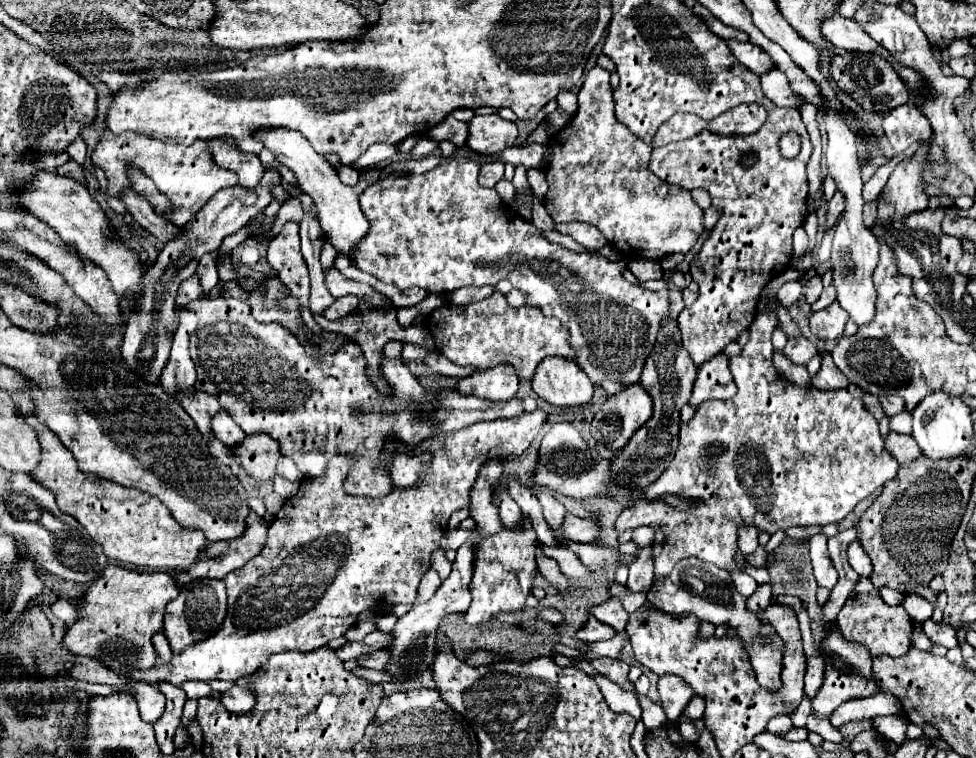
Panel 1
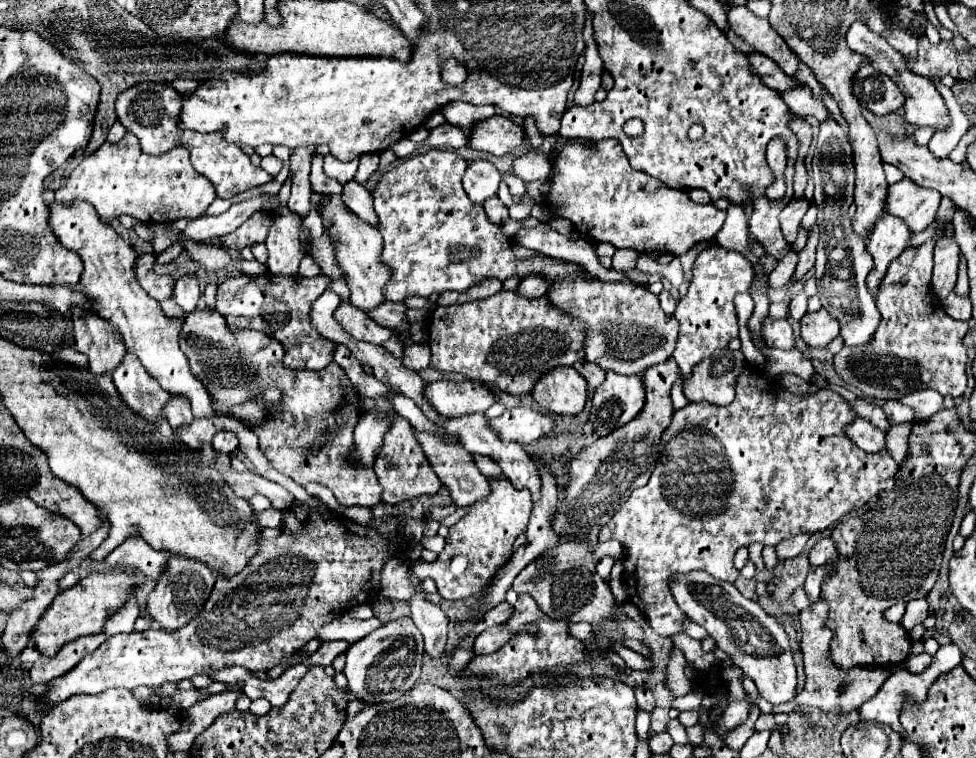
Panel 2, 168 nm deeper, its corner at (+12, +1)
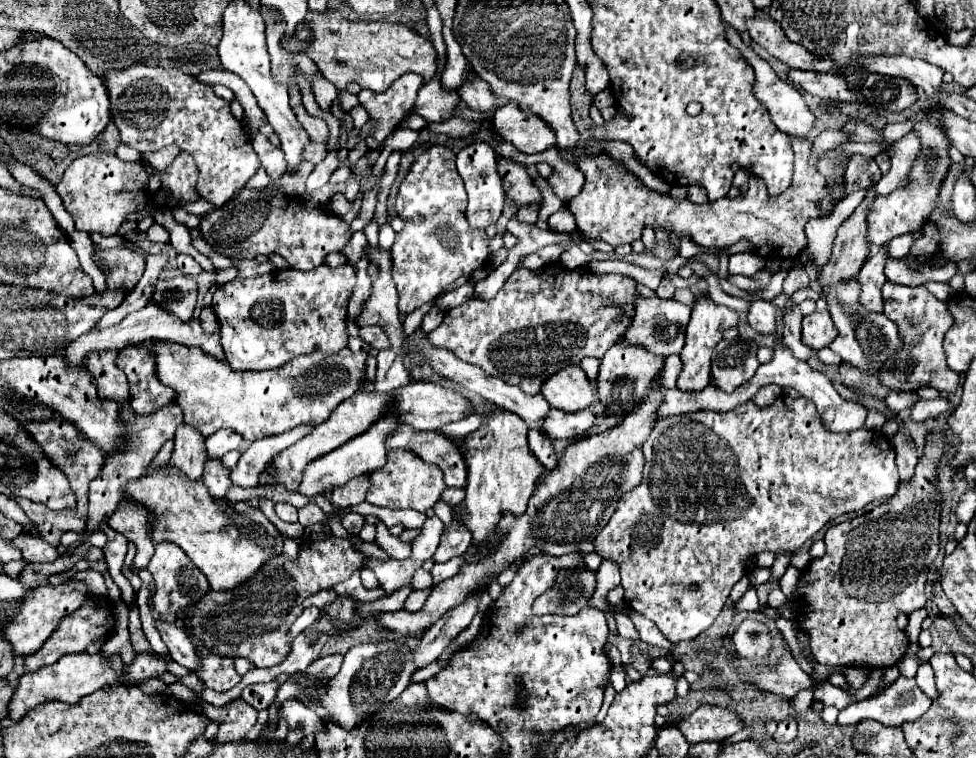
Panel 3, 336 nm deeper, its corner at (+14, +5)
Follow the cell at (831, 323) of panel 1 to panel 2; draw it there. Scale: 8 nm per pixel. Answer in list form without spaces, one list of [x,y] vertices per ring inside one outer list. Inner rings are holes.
[[[824,307],[816,313],[806,313],[800,325],[802,325],[802,339],[808,347],[822,349],[840,333],[838,321]]]

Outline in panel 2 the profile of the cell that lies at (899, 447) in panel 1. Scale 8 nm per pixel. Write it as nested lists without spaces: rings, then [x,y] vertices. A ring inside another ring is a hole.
[[[856,417],[848,429],[844,431],[860,449],[868,451],[868,453],[876,453],[880,449],[886,449],[886,433],[880,431],[878,427],[874,427],[868,419],[864,417]]]

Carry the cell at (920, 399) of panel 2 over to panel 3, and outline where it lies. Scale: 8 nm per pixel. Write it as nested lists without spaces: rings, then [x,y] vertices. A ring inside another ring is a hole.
[[[892,391],[892,393],[886,397],[886,405],[888,405],[888,409],[894,411],[894,413],[900,413],[902,409],[910,407],[910,405],[916,403],[916,401],[918,401],[918,393],[916,393],[916,391],[908,391],[908,393],[896,393],[896,391]]]

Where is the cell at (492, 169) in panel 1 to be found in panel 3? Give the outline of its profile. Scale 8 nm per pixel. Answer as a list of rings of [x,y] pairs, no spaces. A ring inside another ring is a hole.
[[[470,143],[458,151],[456,157],[456,169],[466,185],[468,193],[468,209],[466,209],[466,219],[472,227],[476,229],[486,229],[490,223],[496,223],[502,209],[504,209],[504,189],[502,189],[502,179],[498,173],[498,163],[496,163],[496,153],[490,147],[490,143]]]

